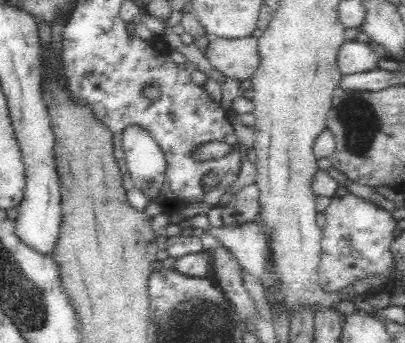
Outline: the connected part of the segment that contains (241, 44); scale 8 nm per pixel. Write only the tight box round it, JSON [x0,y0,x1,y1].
[205,34,259,81]

